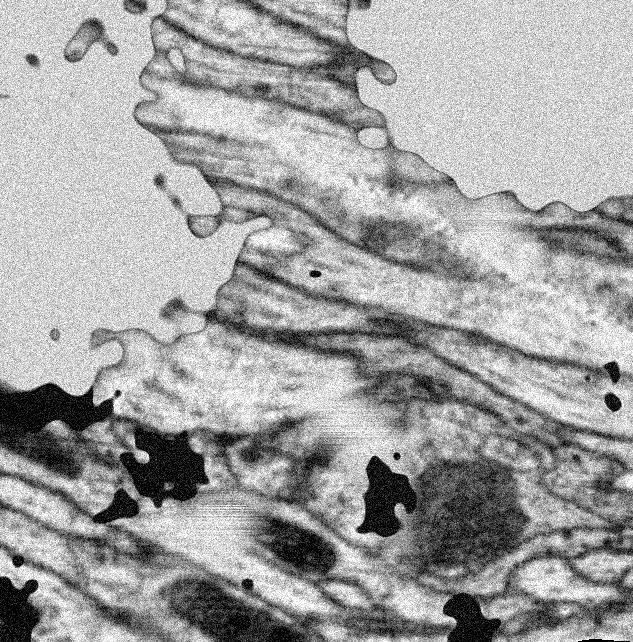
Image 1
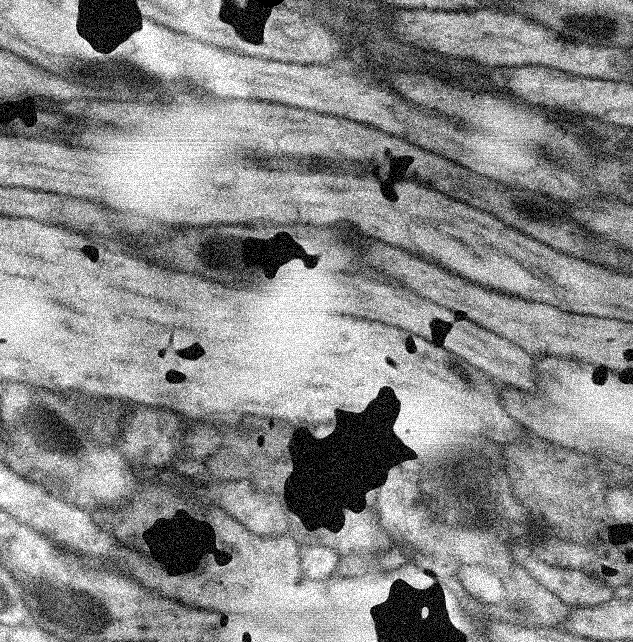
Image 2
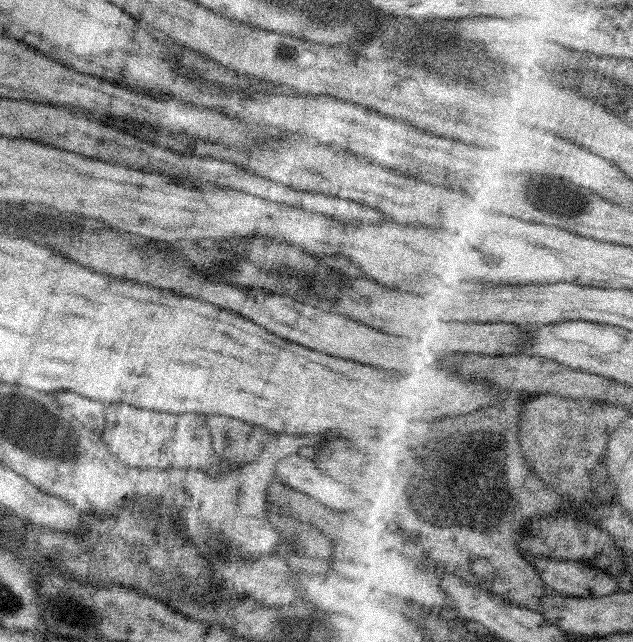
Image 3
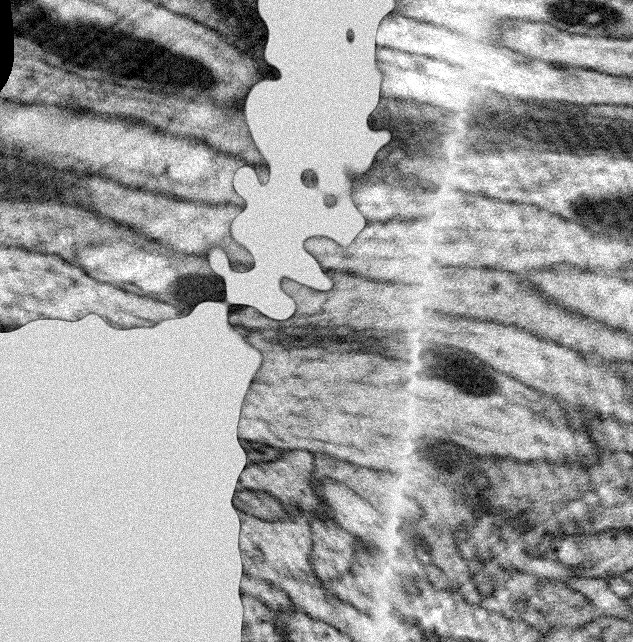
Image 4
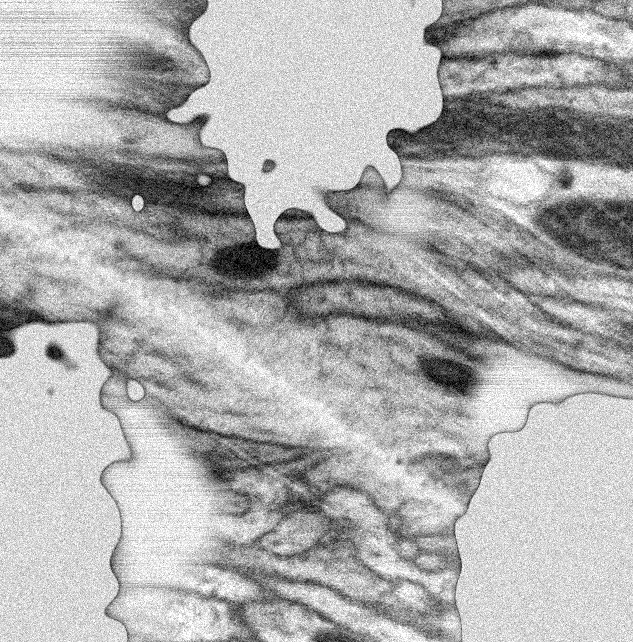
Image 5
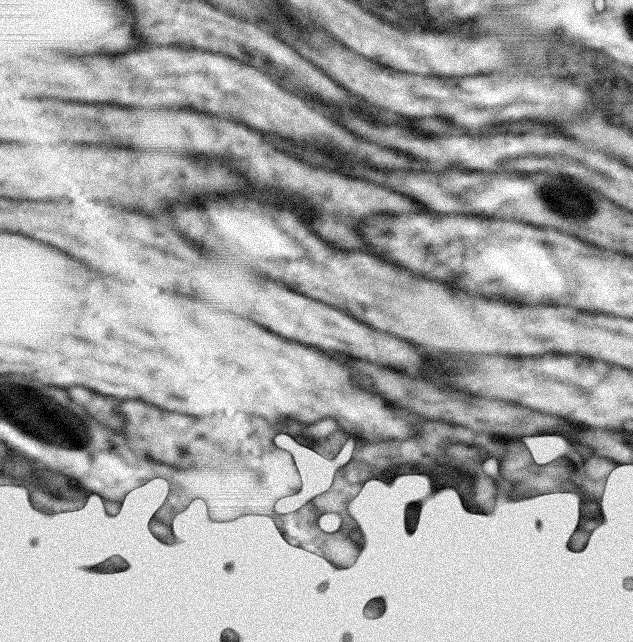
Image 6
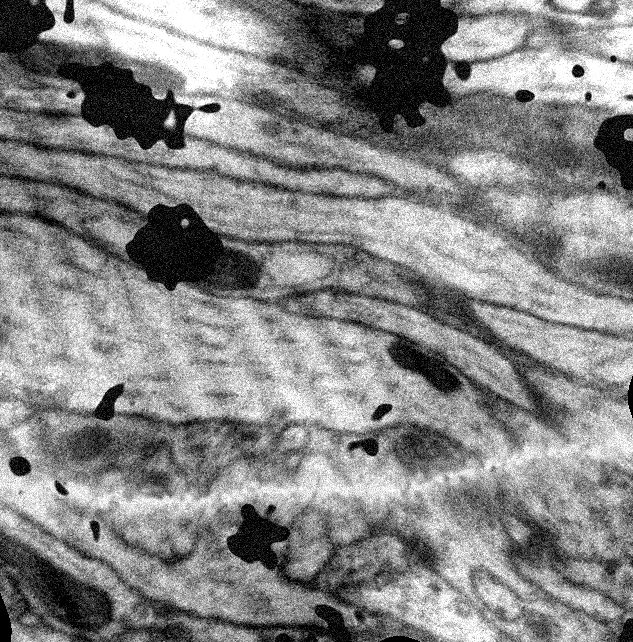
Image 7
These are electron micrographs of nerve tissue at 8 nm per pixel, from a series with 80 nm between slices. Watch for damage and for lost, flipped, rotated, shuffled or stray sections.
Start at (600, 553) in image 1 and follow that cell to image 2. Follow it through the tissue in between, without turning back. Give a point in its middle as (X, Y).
(577, 588)

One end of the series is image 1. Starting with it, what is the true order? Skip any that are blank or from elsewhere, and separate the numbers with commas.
1, 6, 3, 2, 7, 4, 5

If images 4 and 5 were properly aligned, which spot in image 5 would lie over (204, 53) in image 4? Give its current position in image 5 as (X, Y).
(182, 51)

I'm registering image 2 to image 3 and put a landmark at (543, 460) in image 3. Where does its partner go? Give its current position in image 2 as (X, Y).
(534, 489)

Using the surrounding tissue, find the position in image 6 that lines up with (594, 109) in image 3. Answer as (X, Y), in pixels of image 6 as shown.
(589, 103)

